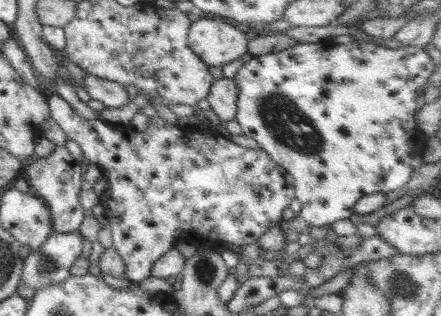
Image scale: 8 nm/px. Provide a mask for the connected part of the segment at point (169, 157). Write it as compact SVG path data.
M58 94L48 95L47 101L50 117L68 139L80 146L87 160L98 164L107 183L112 184L108 185L101 202L106 208L114 250L124 260L125 276L131 282L146 280L151 275L152 265L179 241L198 244L202 240L222 240L229 245L258 242L269 228L282 223L282 213L295 198L293 176L261 149L242 148L226 137L200 134L200 130L188 136L176 124L168 124L158 116L148 119L143 131L133 129L124 135L98 118L78 117Z

